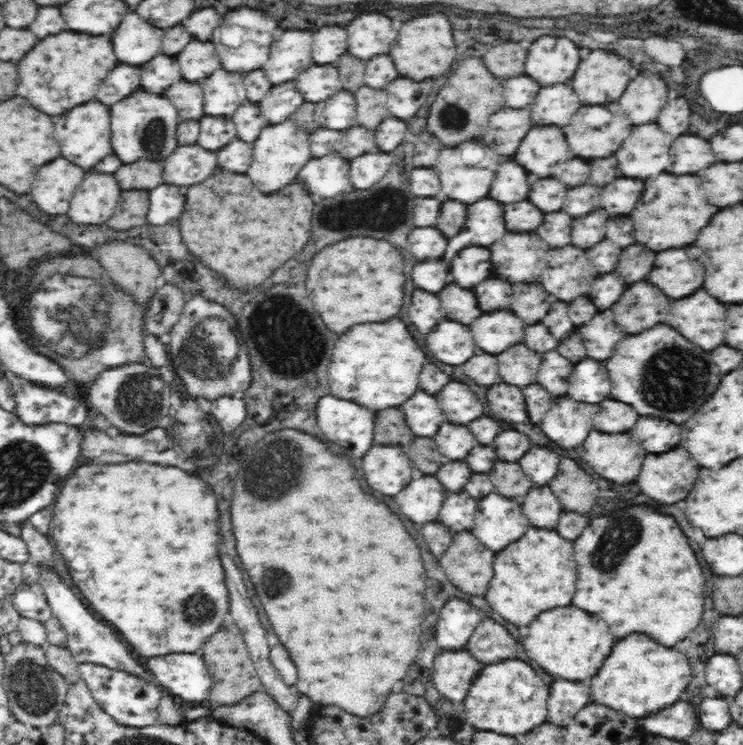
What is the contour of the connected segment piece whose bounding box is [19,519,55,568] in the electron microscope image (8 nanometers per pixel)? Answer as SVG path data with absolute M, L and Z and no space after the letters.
M28 519L20 526L20 538L26 543L29 552L29 560L38 565L48 565L55 568L54 546L50 542L50 536L42 535L36 530L34 524Z

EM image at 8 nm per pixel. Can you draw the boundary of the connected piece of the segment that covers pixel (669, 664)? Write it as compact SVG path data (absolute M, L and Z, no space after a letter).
M632 634L616 642L616 648L612 648L612 654L592 678L592 700L628 716L642 718L668 704L674 704L688 686L690 678L692 674L688 658L680 650L660 646L648 636Z

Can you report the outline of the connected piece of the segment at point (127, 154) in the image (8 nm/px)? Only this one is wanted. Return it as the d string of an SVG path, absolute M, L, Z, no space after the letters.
M134 92L114 104L110 108L112 118L112 148L114 154L122 160L122 164L135 163L146 156L158 156L158 162L172 154L172 150L178 146L176 140L176 128L178 128L178 112L172 106L170 100L148 94L148 92Z

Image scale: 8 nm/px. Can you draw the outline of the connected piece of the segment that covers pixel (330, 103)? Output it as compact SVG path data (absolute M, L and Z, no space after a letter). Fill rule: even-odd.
M348 90L334 94L324 102L324 106L324 126L330 130L348 128L356 116L354 96Z

